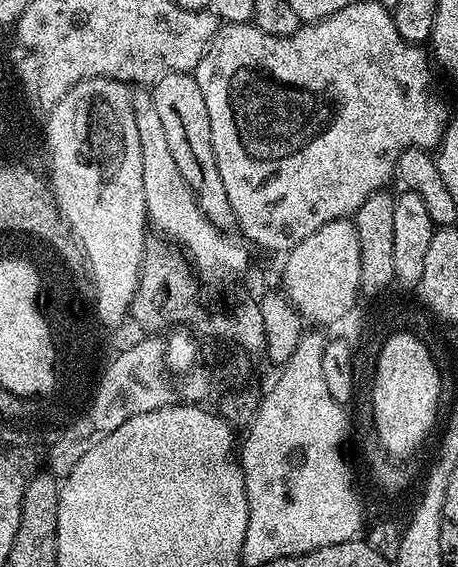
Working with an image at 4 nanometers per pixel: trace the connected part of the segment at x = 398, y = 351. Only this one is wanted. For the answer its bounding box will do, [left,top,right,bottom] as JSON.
[371,332,440,459]

